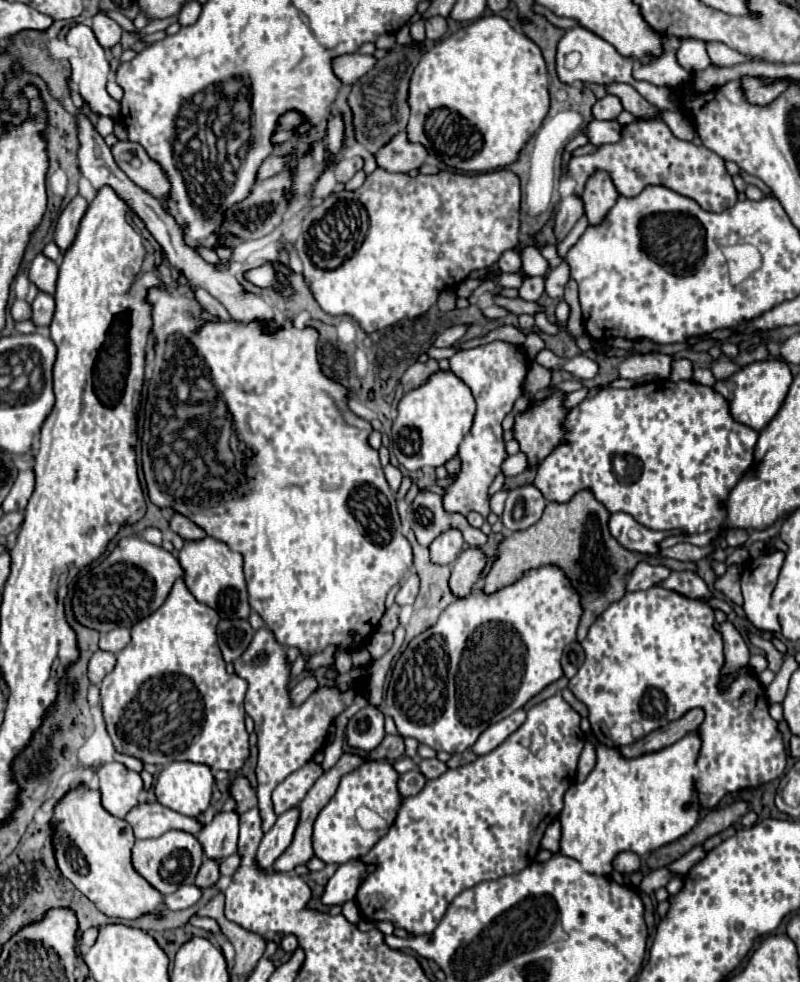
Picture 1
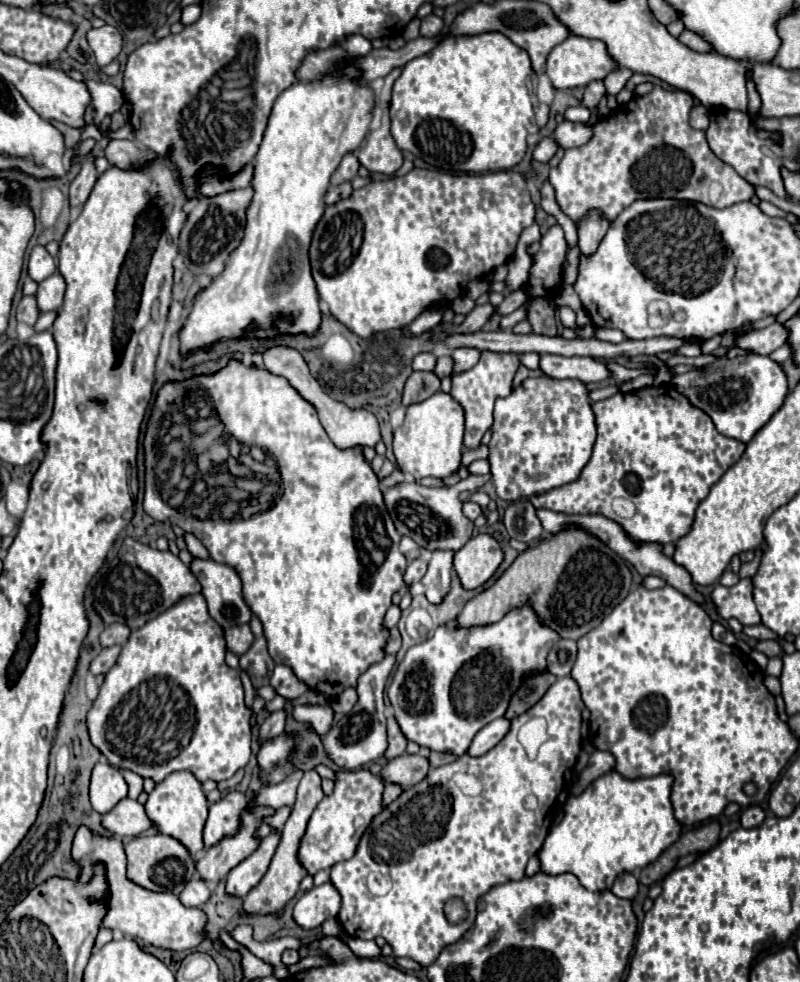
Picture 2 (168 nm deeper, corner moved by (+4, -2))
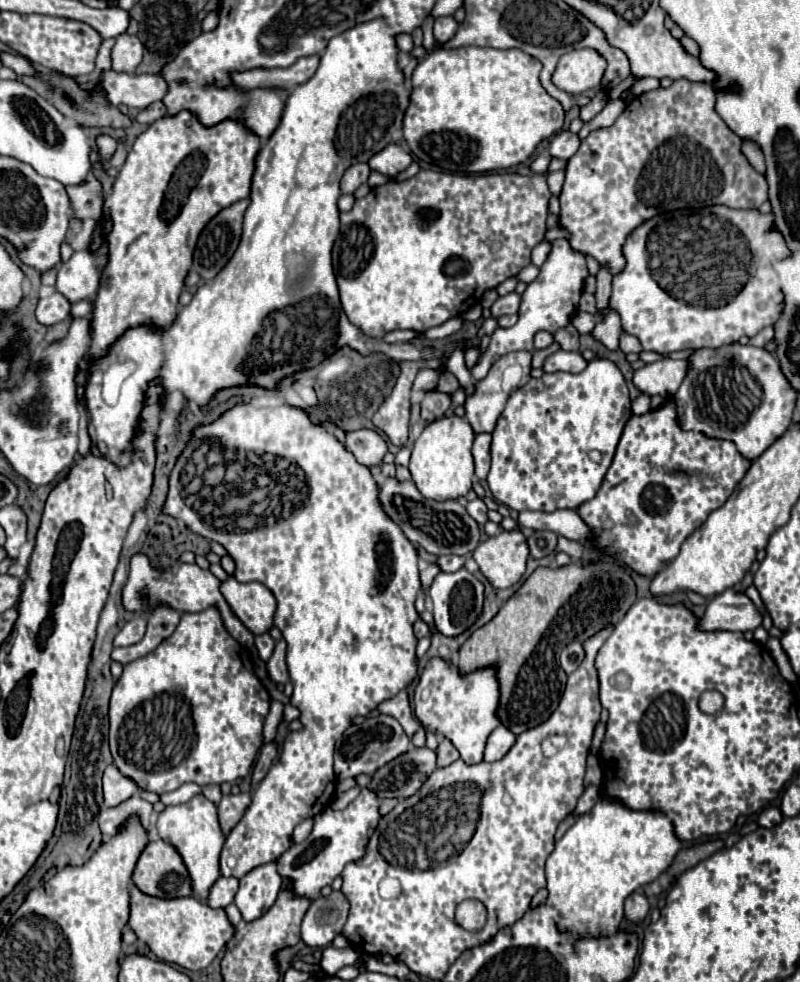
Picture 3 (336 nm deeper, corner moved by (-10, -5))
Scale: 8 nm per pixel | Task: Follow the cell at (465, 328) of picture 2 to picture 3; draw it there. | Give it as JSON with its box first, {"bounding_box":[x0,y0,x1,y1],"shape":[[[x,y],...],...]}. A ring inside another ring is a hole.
{"bounding_box":[492,291,520,317],"shape":[[[516,291],[504,295],[504,297],[498,297],[498,301],[492,305],[492,317],[502,317],[502,315],[510,315],[510,313],[516,313],[518,307],[520,307],[520,295]]]}

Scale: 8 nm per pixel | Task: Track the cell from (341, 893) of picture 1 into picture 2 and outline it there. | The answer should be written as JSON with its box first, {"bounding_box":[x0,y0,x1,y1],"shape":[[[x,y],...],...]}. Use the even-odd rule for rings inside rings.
{"bounding_box":[294,880,340,930],"shape":[[[328,880],[322,886],[314,886],[294,906],[294,920],[310,930],[320,926],[326,918],[336,918],[340,912],[340,892]]]}

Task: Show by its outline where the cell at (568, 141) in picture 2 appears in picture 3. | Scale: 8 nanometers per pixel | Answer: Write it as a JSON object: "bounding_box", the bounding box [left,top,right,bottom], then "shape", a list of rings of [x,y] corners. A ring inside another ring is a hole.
{"bounding_box":[548,131,580,161],"shape":[[[560,131],[554,135],[554,139],[550,141],[548,145],[548,153],[550,157],[556,157],[556,159],[564,159],[568,161],[580,147],[580,139],[578,135],[570,133],[570,131]]]}

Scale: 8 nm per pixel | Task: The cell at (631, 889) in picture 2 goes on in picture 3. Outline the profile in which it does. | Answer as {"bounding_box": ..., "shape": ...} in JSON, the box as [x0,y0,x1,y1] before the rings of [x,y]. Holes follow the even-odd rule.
{"bounding_box":[624,893,650,925],"shape":[[[634,893],[624,903],[624,917],[632,925],[640,925],[644,921],[644,917],[648,915],[648,909],[650,909],[650,905],[648,905],[646,897],[642,893]]]}

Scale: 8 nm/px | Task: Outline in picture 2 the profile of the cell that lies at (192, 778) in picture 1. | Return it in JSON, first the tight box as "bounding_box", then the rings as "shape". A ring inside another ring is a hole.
{"bounding_box":[146,772,208,860],"shape":[[[172,772],[162,782],[158,782],[154,786],[154,790],[148,794],[146,812],[148,812],[148,818],[154,822],[154,826],[162,834],[168,834],[168,836],[180,840],[192,852],[194,860],[198,860],[198,856],[204,850],[202,828],[204,828],[204,822],[208,816],[208,802],[206,802],[202,784],[196,780],[196,776],[192,772]]]}

